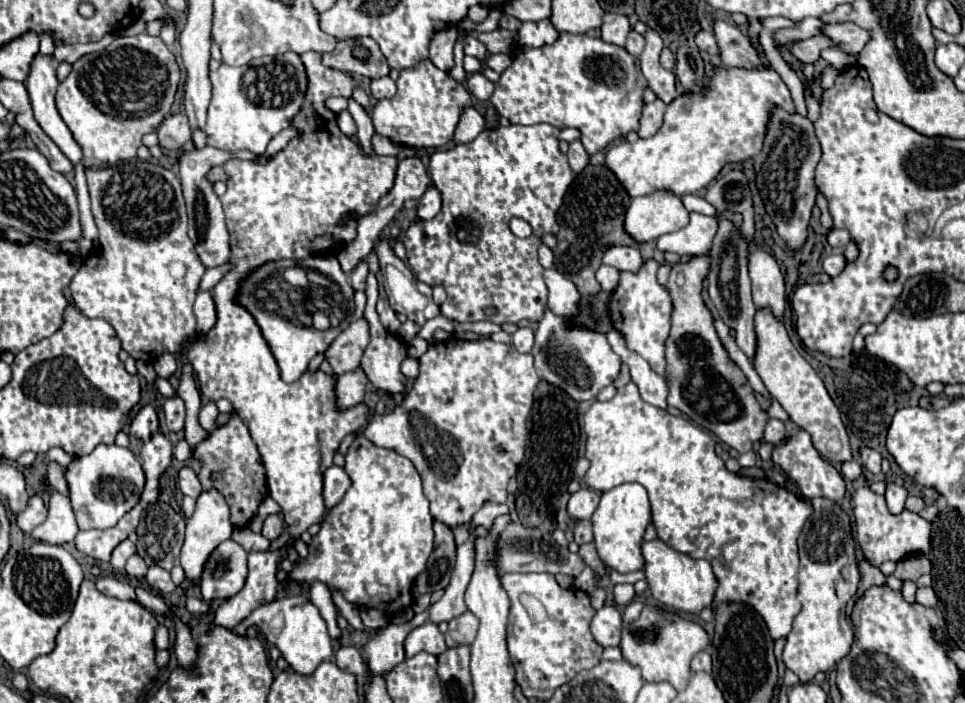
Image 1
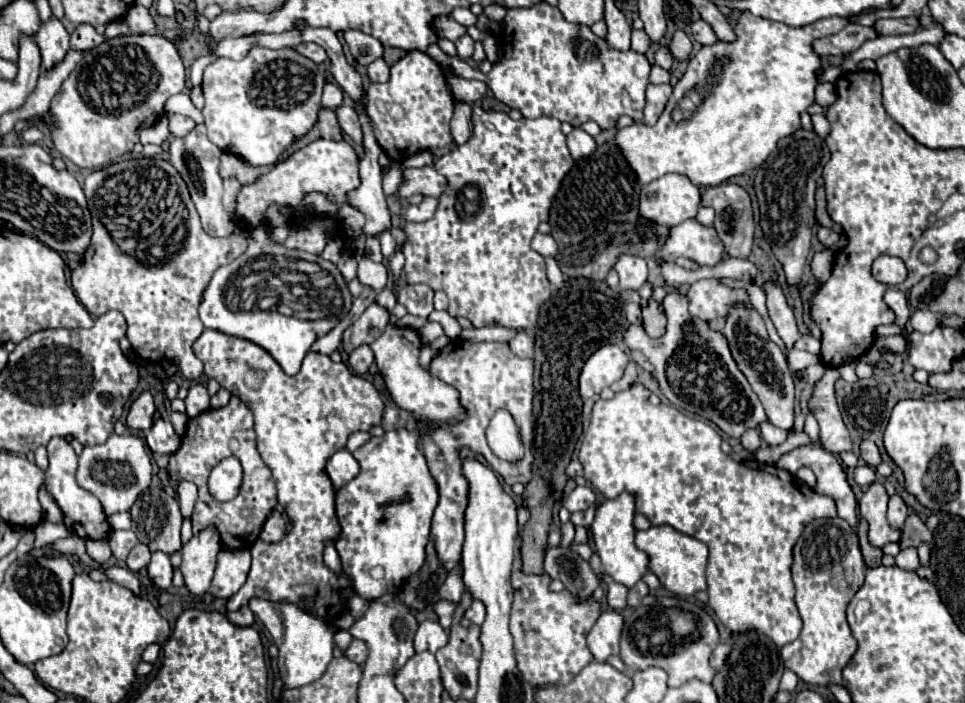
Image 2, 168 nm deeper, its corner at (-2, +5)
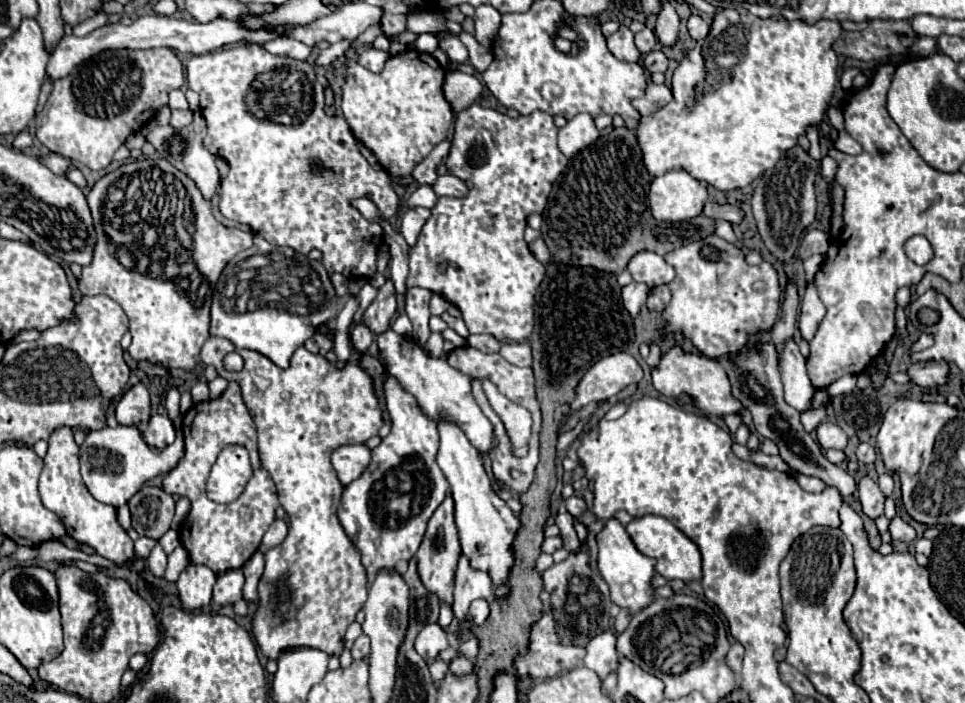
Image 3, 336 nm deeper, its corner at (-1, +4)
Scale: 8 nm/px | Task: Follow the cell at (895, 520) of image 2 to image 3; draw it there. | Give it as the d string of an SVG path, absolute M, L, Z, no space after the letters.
M896 515L896 517L890 521L888 531L890 531L890 535L892 535L894 541L904 541L904 543L908 543L908 541L912 541L912 539L916 537L916 531L914 531L906 521L902 521L900 515Z

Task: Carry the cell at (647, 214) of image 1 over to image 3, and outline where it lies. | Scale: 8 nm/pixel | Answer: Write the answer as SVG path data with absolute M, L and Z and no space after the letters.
M668 171L650 183L650 211L658 221L686 221L698 217L708 199L706 185L686 171Z

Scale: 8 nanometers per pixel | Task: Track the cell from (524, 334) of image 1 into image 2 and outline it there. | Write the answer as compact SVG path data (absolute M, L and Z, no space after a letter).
M523 330L515 334L515 338L509 342L509 348L519 358L533 358L533 340Z

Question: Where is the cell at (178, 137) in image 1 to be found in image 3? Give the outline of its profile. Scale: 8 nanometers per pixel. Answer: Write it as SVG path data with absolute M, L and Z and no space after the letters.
M172 111L170 125L172 127L186 127L192 123L192 111Z

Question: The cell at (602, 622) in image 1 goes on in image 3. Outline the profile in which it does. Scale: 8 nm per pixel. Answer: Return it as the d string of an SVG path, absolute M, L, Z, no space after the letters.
M602 631L598 637L592 637L586 645L586 657L584 663L588 669L596 671L602 679L610 671L618 667L618 653L616 653L616 635L614 631Z

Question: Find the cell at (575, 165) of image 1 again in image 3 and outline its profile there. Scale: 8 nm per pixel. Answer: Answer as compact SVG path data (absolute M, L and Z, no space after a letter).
M586 113L576 115L558 131L558 147L566 157L572 157L574 153L586 149L586 145L592 145L596 139L598 129L594 125L594 119Z

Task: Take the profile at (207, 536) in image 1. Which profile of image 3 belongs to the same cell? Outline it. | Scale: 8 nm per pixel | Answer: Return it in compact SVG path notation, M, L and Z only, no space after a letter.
M188 563L188 567L180 573L176 587L186 609L202 609L212 601L212 587L216 581L216 573L206 565Z

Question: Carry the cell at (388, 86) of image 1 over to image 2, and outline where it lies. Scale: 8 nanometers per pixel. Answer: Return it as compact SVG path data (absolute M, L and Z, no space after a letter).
M377 58L367 66L367 74L369 74L371 82L387 82L389 80L389 66L383 58Z

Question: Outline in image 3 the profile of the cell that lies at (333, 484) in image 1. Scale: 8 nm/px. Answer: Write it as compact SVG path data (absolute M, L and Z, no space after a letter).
M344 445L332 453L332 465L342 485L352 483L370 463L370 449L366 445Z

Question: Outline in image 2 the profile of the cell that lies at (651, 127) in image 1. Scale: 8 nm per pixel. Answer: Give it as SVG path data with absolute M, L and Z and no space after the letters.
M649 84L647 86L647 106L645 106L645 124L655 124L661 116L667 100L671 96L671 84Z

